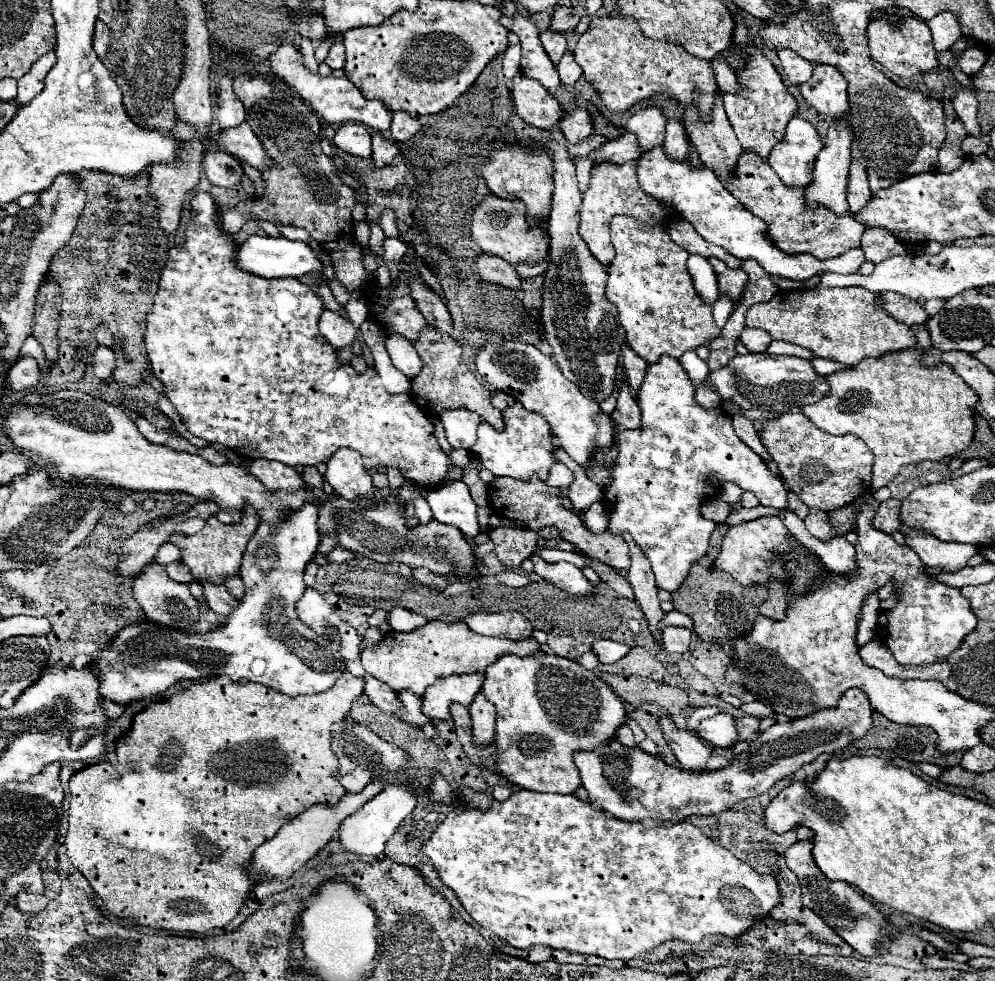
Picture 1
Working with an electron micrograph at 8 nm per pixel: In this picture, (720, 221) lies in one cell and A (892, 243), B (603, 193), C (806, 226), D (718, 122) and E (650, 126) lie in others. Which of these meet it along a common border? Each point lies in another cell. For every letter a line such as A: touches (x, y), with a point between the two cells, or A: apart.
A: touches (863, 252)
B: touches (648, 194)
C: touches (771, 237)
D: touches (714, 173)
E: touches (650, 150)

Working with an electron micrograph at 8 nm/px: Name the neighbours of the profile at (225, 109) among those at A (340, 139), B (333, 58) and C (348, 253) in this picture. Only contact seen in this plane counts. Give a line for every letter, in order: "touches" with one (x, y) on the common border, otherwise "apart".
A: apart
B: apart
C: touches (239, 99)

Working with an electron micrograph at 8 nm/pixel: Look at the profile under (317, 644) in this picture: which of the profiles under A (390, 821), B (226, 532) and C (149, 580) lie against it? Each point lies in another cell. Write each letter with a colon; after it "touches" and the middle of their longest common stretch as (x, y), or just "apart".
A: apart
B: touches (245, 548)
C: touches (169, 626)

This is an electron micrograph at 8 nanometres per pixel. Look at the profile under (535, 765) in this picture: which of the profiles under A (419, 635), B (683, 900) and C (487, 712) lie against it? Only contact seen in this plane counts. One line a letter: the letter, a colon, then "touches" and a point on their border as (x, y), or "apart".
A: touches (513, 654)
B: touches (547, 792)
C: touches (495, 714)

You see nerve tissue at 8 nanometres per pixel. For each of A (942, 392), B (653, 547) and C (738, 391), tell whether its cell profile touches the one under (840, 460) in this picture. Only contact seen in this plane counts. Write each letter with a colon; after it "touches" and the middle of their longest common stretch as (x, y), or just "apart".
A: touches (845, 435)
B: touches (783, 480)
C: touches (790, 411)

